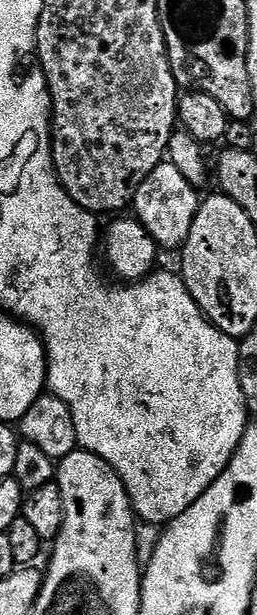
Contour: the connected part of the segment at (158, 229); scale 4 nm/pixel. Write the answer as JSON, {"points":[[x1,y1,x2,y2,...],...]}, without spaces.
{"points":[[164,160,157,168,153,168,153,172,149,172,145,184,137,188,133,214,149,232,156,247,163,249,164,246,167,250,178,251,189,236,189,228,193,228,200,201,200,191,191,186,189,180,185,180,185,176,181,176,181,172,177,172,177,168,173,168,171,162]]}

